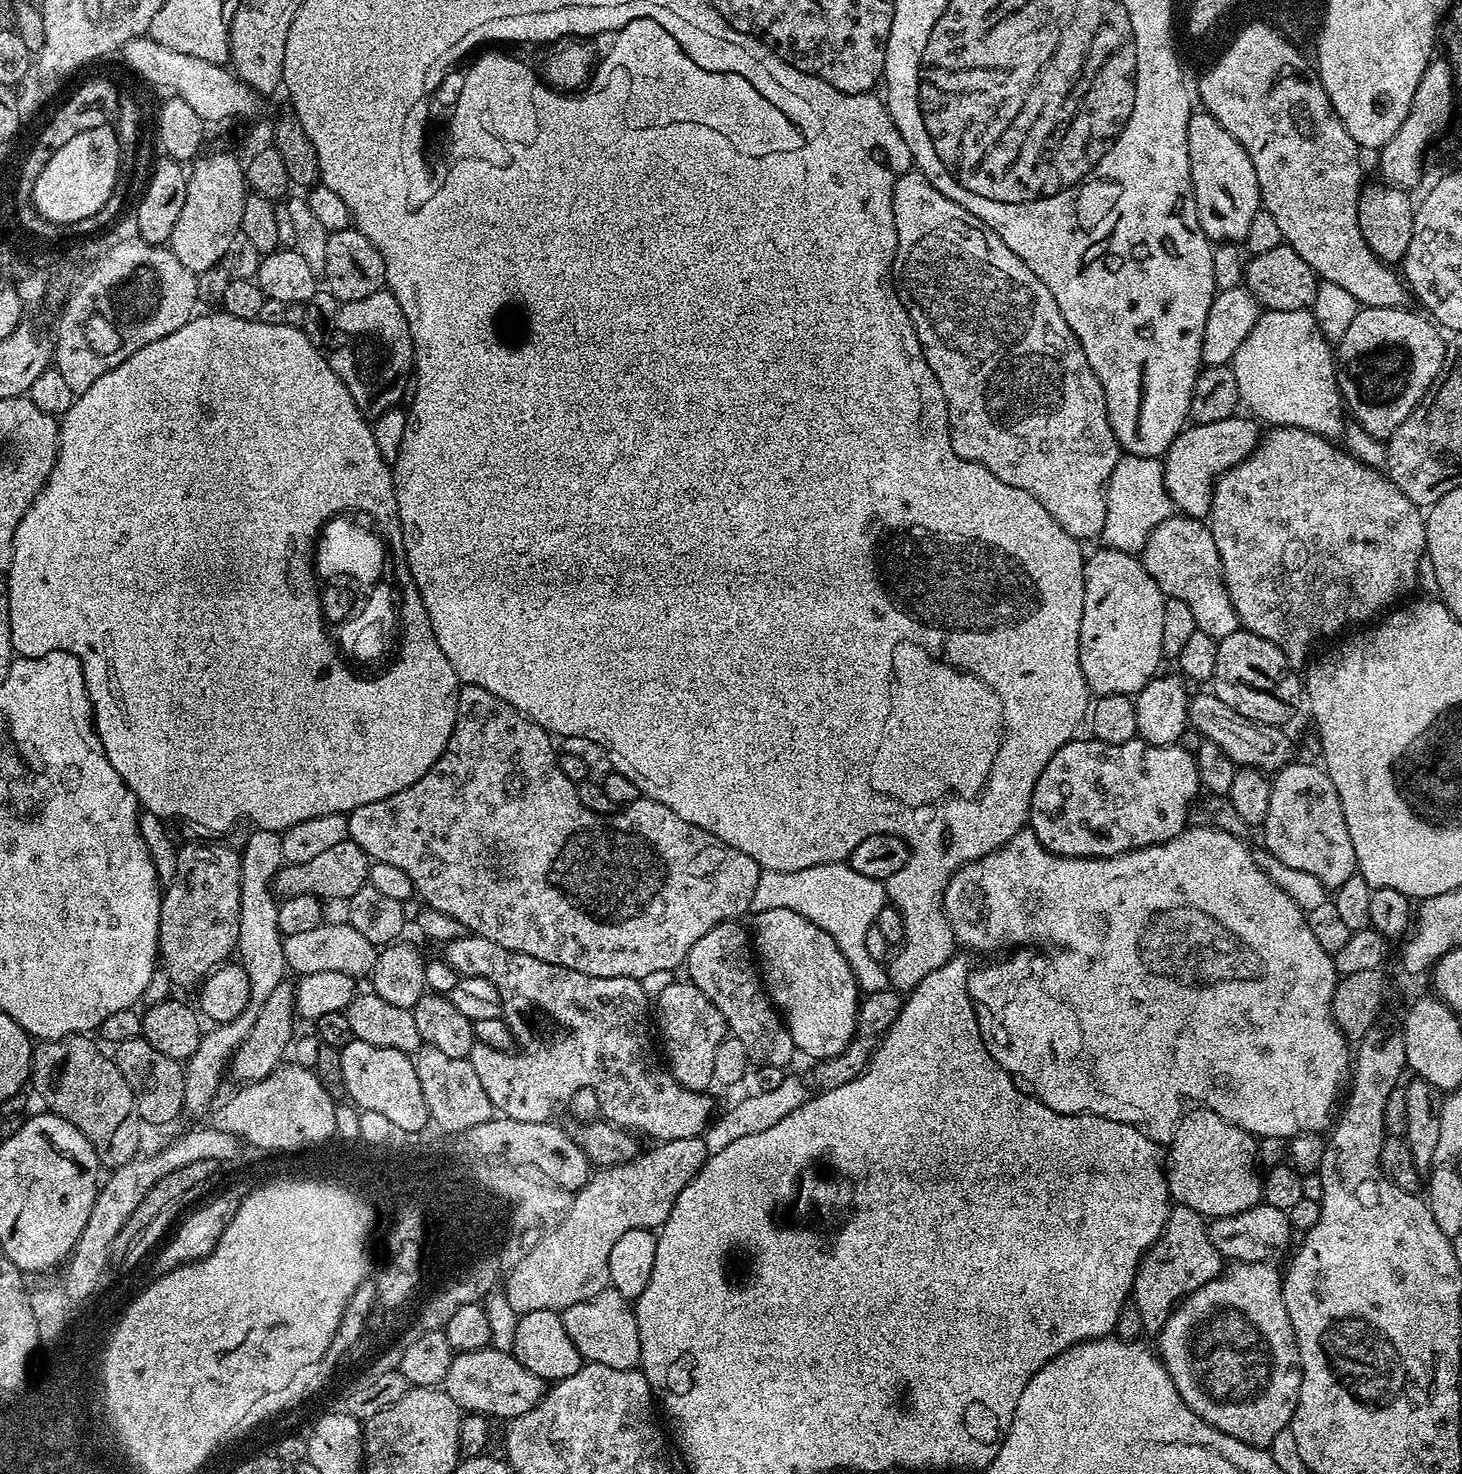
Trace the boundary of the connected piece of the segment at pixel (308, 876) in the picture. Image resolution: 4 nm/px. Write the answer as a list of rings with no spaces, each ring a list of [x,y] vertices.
[[[353,840],[337,842],[322,854],[303,862],[288,862],[276,873],[274,892],[277,897],[315,896],[321,902],[327,900],[348,901],[368,884],[368,856]]]

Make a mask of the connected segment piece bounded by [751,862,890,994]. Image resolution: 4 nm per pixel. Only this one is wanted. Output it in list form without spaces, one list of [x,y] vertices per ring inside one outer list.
[[[847,862],[810,866],[810,870],[789,872],[761,871],[758,887],[754,890],[753,913],[762,910],[794,910],[802,918],[810,918],[814,926],[826,930],[834,938],[834,946],[842,950],[842,958],[850,966],[861,993],[887,992],[890,985],[887,967],[881,961],[870,958],[866,950],[866,933],[876,927],[876,919],[886,907],[886,884],[883,880],[866,878],[858,874]]]

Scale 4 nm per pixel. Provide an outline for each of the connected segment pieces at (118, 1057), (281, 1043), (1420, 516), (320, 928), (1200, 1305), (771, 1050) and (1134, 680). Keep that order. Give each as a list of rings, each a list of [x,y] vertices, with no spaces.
[[[140,1036],[115,1045],[114,1059],[118,1070],[122,1070],[122,1078],[126,1078],[126,1086],[130,1086],[137,1117],[141,1116],[148,1124],[168,1124],[180,1110],[185,1109],[184,1068],[181,1061],[166,1058],[162,1050],[154,1050],[154,1046]]]
[[[285,978],[281,984],[274,986],[266,997],[266,1002],[260,1004],[258,1018],[254,1018],[254,1026],[250,1034],[236,1047],[236,1052],[230,1058],[230,1072],[240,1079],[244,1084],[253,1084],[266,1074],[270,1074],[279,1068],[284,1056],[289,1055],[290,1045],[297,1031],[298,1017],[296,1015],[296,986],[291,979]]]
[[[1269,427],[1261,435],[1260,443],[1256,445],[1254,451],[1242,462],[1238,462],[1238,466],[1225,472],[1212,489],[1210,527],[1214,546],[1218,546],[1220,574],[1224,577],[1230,602],[1238,614],[1241,625],[1247,631],[1258,634],[1258,638],[1281,648],[1294,666],[1300,666],[1300,663],[1303,665],[1309,659],[1308,651],[1312,648],[1312,640],[1320,640],[1323,636],[1336,636],[1343,628],[1351,629],[1353,626],[1367,625],[1375,621],[1389,606],[1395,605],[1397,603],[1395,600],[1399,596],[1406,595],[1410,590],[1413,591],[1417,587],[1419,562],[1426,556],[1425,513],[1417,508],[1414,502],[1410,502],[1410,498],[1406,498],[1406,494],[1402,494],[1402,490],[1398,490],[1396,483],[1388,479],[1383,471],[1367,468],[1361,460],[1355,460],[1347,450],[1341,450],[1339,447],[1336,449],[1335,446],[1331,439],[1319,436],[1310,430]]]
[[[321,922],[305,926],[298,930],[298,934],[284,937],[284,957],[288,963],[288,972],[297,976],[319,974],[325,970],[342,970],[344,974],[353,978],[367,977],[376,961],[377,945],[368,941],[363,934],[358,934],[354,926],[346,922],[327,924]]]
[[[1232,1262],[1221,1271],[1220,1275],[1215,1276],[1210,1282],[1206,1282],[1198,1290],[1194,1290],[1189,1296],[1185,1296],[1175,1308],[1172,1309],[1172,1314],[1166,1318],[1166,1322],[1162,1326],[1162,1330],[1158,1333],[1158,1340],[1160,1340],[1160,1348],[1158,1347],[1158,1359],[1163,1364],[1164,1369],[1170,1374],[1170,1378],[1174,1382],[1174,1386],[1178,1390],[1178,1394],[1182,1394],[1182,1402],[1186,1402],[1186,1406],[1190,1410],[1194,1410],[1194,1414],[1198,1418],[1202,1418],[1210,1426],[1214,1426],[1218,1430],[1222,1430],[1222,1434],[1230,1434],[1230,1438],[1238,1438],[1238,1442],[1246,1442],[1249,1446],[1259,1448],[1261,1450],[1267,1449],[1269,1444],[1274,1442],[1274,1436],[1278,1434],[1283,1428],[1289,1427],[1292,1422],[1292,1415],[1298,1406],[1298,1394],[1300,1393],[1300,1355],[1298,1354],[1298,1346],[1294,1338],[1294,1326],[1290,1326],[1290,1314],[1286,1314],[1286,1302],[1284,1301],[1284,1282],[1282,1279],[1281,1269],[1276,1269],[1277,1265],[1272,1262]]]
[[[727,920],[725,924],[714,926],[710,934],[702,934],[688,955],[686,976],[721,1011],[727,1031],[746,1046],[746,1054],[753,1065],[787,1069],[792,1056],[797,1055],[796,1043],[783,1015],[768,998],[754,955],[753,937],[742,925],[735,920]]]
[[[1100,546],[1085,559],[1078,654],[1089,693],[1135,697],[1161,671],[1160,660],[1165,659],[1162,650],[1165,599],[1154,578],[1146,574],[1143,559],[1133,553]]]

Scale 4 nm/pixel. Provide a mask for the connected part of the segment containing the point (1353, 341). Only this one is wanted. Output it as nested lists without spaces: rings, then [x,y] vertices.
[[[1361,307],[1357,311],[1356,317],[1350,322],[1350,326],[1346,328],[1346,334],[1338,341],[1338,347],[1334,352],[1334,360],[1338,365],[1336,368],[1337,386],[1340,389],[1340,397],[1346,405],[1347,411],[1352,411],[1351,419],[1355,423],[1362,426],[1362,430],[1366,430],[1366,434],[1370,434],[1376,440],[1387,441],[1394,434],[1394,430],[1398,430],[1398,426],[1402,426],[1402,422],[1406,422],[1406,418],[1410,418],[1410,414],[1420,405],[1422,398],[1430,389],[1432,383],[1438,378],[1438,374],[1442,370],[1442,362],[1444,361],[1444,350],[1446,347],[1445,337],[1442,335],[1441,329],[1427,315],[1421,314],[1419,311],[1410,312],[1407,307],[1399,308],[1365,308]]]

